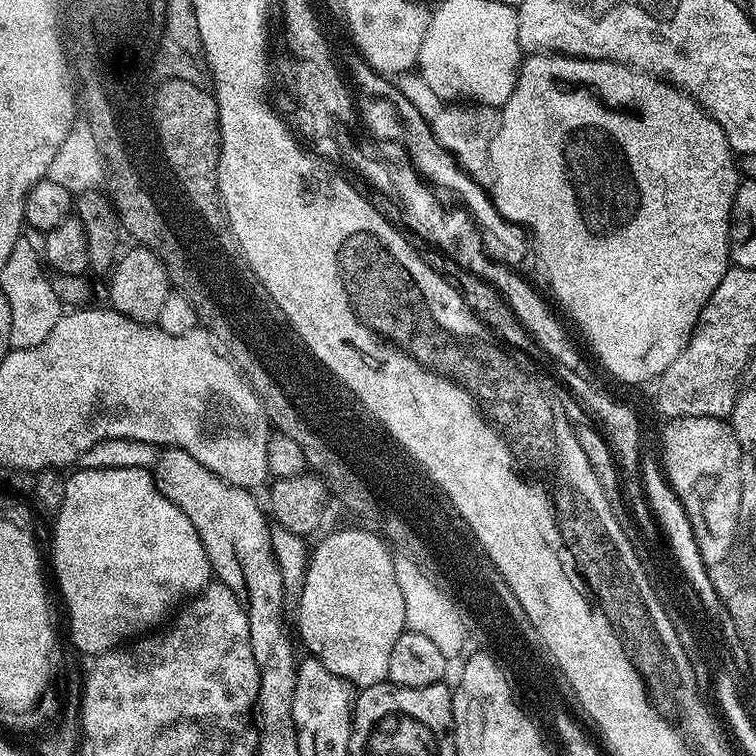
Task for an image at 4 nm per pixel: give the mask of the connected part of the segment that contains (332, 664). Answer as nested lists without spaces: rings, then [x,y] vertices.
[[[340,528],[337,532],[332,532],[329,536],[324,536],[317,542],[316,548],[311,549],[308,558],[308,569],[306,570],[306,578],[302,590],[298,594],[300,600],[300,609],[296,612],[296,624],[300,627],[300,636],[298,632],[298,640],[308,647],[307,651],[318,662],[322,662],[322,666],[326,666],[326,670],[330,670],[334,674],[338,674],[338,678],[346,678],[346,682],[352,684],[353,689],[369,688],[375,684],[383,684],[388,680],[388,671],[390,670],[390,653],[394,651],[394,642],[398,642],[398,638],[406,631],[406,602],[402,602],[402,586],[398,586],[398,578],[396,577],[396,560],[394,556],[388,553],[388,548],[375,536],[372,532],[367,532],[364,528]]]

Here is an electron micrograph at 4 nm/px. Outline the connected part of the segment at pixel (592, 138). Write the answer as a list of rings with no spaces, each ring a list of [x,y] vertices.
[[[550,52],[529,55],[521,63],[514,90],[499,109],[499,114],[500,124],[490,142],[490,197],[497,210],[505,220],[519,224],[530,233],[534,252],[540,255],[540,264],[548,275],[548,284],[553,294],[572,315],[573,322],[584,331],[601,366],[624,384],[655,381],[670,366],[670,362],[682,354],[710,294],[718,290],[718,282],[722,282],[730,267],[728,231],[732,221],[732,203],[742,183],[742,176],[722,126],[714,122],[712,115],[693,96],[681,92],[676,85],[669,84],[659,76],[639,72],[637,68],[613,60],[586,60],[583,56]]]

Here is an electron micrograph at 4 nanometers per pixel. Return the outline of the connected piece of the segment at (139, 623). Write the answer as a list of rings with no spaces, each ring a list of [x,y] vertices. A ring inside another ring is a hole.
[[[80,468],[64,481],[64,497],[62,506],[55,509],[56,529],[52,532],[52,568],[56,571],[56,580],[60,583],[60,592],[64,595],[64,604],[68,607],[68,628],[72,631],[72,644],[77,653],[90,658],[93,652],[100,648],[110,650],[108,644],[116,644],[120,636],[128,636],[128,632],[136,632],[136,628],[148,628],[152,620],[160,620],[160,612],[168,608],[168,604],[176,604],[180,596],[198,594],[213,579],[212,563],[208,560],[206,550],[202,546],[202,538],[198,538],[198,530],[156,488],[156,477],[147,468]]]

